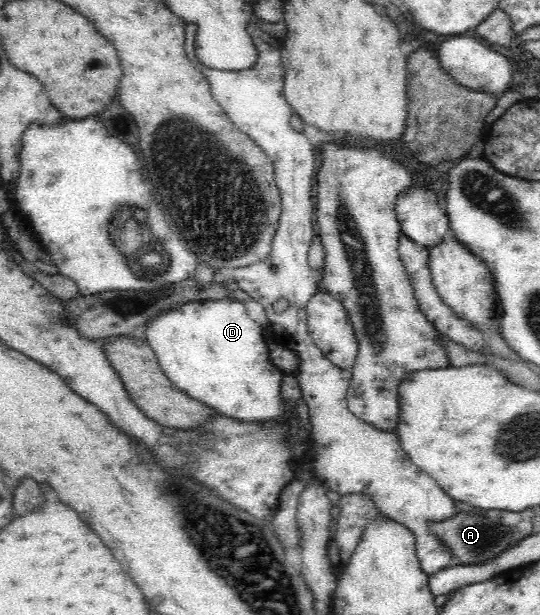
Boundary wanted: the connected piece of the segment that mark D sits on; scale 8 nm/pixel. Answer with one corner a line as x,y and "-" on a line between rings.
224,299
217,301
196,301
184,303
176,308
166,310
166,312
160,312
156,316
152,316
146,324
147,328
145,331
145,340
153,348
158,358
160,369
164,372
164,375
168,377
174,387
180,389
185,394
188,394
192,399
197,400
205,406
215,410
217,414
222,417
244,420
244,423
256,424
266,423
267,420
278,420
279,417
284,417
287,412
283,412
283,400
281,399
281,379
284,373
276,368
269,357
270,349
267,345
267,340
262,337
262,328
257,325
246,313
246,307
238,300

